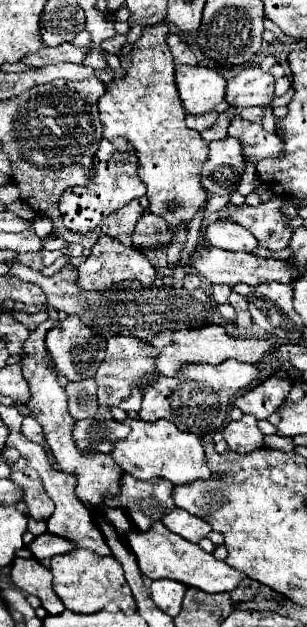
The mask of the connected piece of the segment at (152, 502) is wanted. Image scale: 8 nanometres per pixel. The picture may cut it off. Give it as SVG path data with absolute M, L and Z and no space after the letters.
M128 473L120 479L120 491L116 497L104 501L108 507L118 507L128 513L136 529L146 531L152 525L152 515L166 515L174 509L172 501L174 485L162 477L136 479Z

